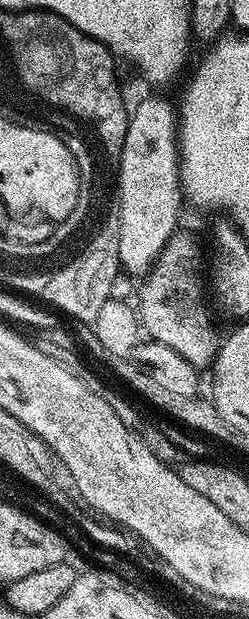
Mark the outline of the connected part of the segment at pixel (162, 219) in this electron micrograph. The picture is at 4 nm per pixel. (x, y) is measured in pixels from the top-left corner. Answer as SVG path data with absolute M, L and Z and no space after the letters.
M146 99L133 108L127 125L118 169L118 207L120 227L119 261L131 276L145 276L174 232L179 230L178 210L184 207L180 182L180 156L176 107L166 99Z

